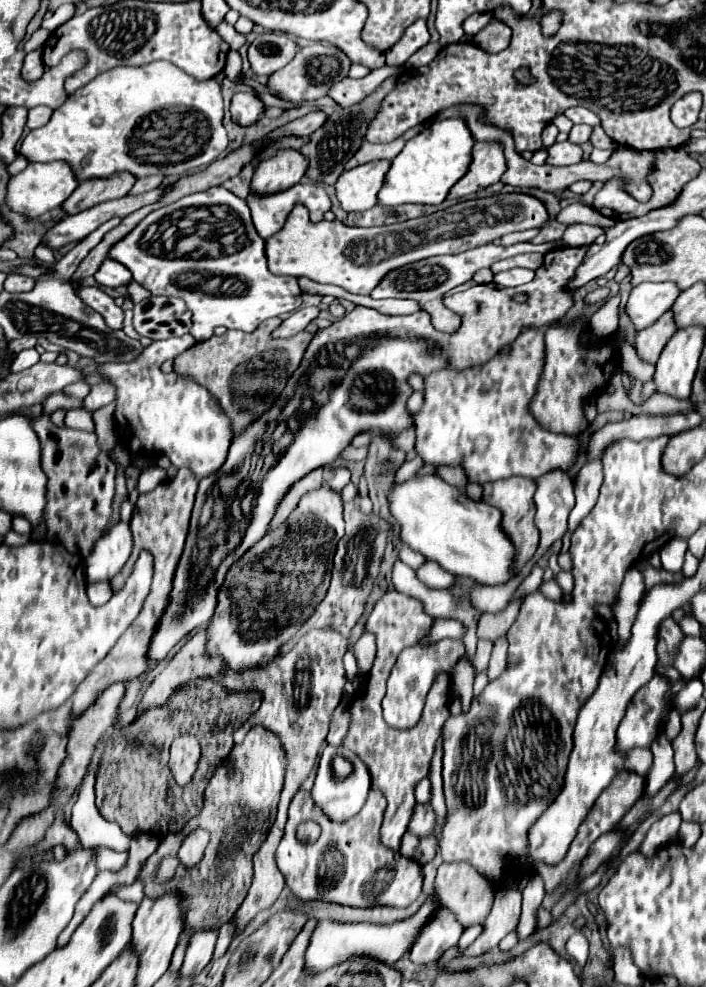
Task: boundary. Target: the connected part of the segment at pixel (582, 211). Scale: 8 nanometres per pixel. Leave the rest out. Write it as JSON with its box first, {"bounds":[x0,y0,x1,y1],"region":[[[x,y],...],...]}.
{"bounds":[555,203,615,227],"region":[[[573,203],[573,205],[565,207],[565,209],[561,209],[555,219],[559,223],[563,223],[563,225],[573,225],[573,223],[593,223],[593,225],[599,225],[599,227],[615,225],[613,219],[607,219],[601,213],[597,213],[595,209],[579,205],[579,203]]]}

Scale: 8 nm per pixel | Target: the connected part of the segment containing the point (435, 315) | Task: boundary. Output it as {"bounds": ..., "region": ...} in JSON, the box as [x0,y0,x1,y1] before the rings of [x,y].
{"bounds":[369,239,561,333],"region":[[[561,239],[559,241],[549,241],[549,243],[541,243],[541,245],[533,245],[533,243],[517,243],[517,245],[509,245],[509,247],[501,247],[501,245],[493,245],[493,243],[487,243],[487,245],[481,245],[481,247],[475,247],[475,249],[467,249],[463,253],[457,253],[457,255],[439,255],[439,257],[429,257],[429,259],[423,259],[423,261],[415,261],[411,265],[403,265],[403,267],[397,267],[397,269],[391,269],[383,279],[381,283],[369,293],[373,299],[387,299],[387,297],[397,297],[397,299],[413,299],[419,303],[421,309],[425,309],[429,315],[431,315],[431,323],[437,331],[443,331],[443,333],[455,333],[459,327],[461,327],[461,317],[457,313],[453,313],[451,309],[447,309],[443,305],[443,295],[447,291],[451,291],[453,287],[457,285],[463,285],[467,281],[471,281],[471,277],[483,269],[483,267],[489,267],[491,263],[499,261],[499,259],[507,259],[507,257],[513,257],[513,255],[519,255],[519,253],[547,253],[551,249],[557,249],[561,247]]]}

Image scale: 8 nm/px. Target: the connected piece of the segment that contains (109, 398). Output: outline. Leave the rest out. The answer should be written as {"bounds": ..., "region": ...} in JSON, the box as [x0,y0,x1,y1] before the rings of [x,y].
{"bounds":[85,381,115,411],"region":[[[101,381],[97,385],[93,385],[91,393],[85,397],[85,407],[89,411],[97,411],[99,407],[105,407],[107,403],[113,403],[115,401],[115,385],[111,381]]]}

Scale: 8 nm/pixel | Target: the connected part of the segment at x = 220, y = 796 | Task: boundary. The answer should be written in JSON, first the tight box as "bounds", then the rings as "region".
{"bounds":[139,727,287,933],"region":[[[253,727],[245,741],[231,751],[235,775],[229,777],[223,769],[227,767],[227,761],[215,771],[205,790],[205,807],[199,815],[199,823],[203,823],[205,829],[213,831],[211,843],[203,859],[195,867],[187,869],[179,865],[167,885],[155,883],[155,873],[159,865],[153,857],[161,857],[163,861],[167,855],[175,855],[177,847],[181,847],[183,841],[183,833],[171,833],[161,839],[159,849],[147,859],[143,873],[139,875],[139,879],[145,883],[147,897],[161,897],[161,893],[167,893],[169,889],[179,891],[179,895],[185,899],[185,931],[189,933],[197,933],[199,929],[219,929],[235,915],[251,887],[249,879],[253,877],[253,855],[265,841],[267,829],[271,827],[271,807],[277,807],[279,803],[287,767],[283,751],[277,751],[277,743],[279,739],[271,731],[263,727]]]}

